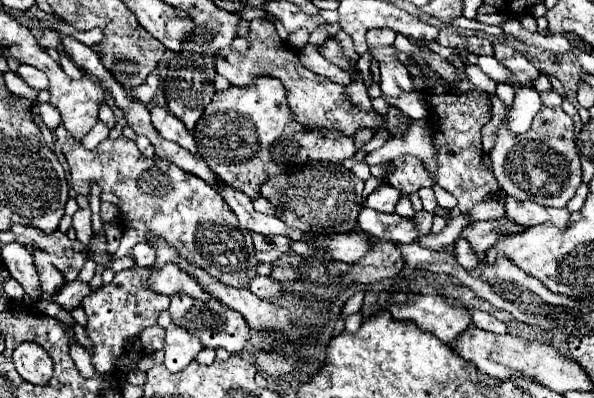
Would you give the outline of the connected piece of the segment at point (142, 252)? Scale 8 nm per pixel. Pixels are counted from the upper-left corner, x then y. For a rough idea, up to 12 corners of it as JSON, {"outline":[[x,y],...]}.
{"outline":[[148,244],[134,246],[136,266],[152,266],[156,256]]}

